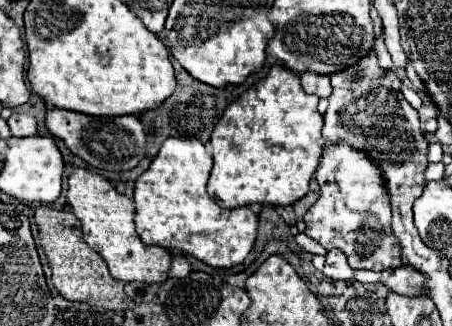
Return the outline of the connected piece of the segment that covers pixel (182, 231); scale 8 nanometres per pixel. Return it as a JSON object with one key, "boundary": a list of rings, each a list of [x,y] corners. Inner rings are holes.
{"boundary":[[[166,139],[150,167],[136,179],[136,231],[148,245],[180,249],[212,267],[232,267],[242,263],[250,253],[256,241],[258,217],[248,205],[238,209],[218,207],[206,191],[210,169],[212,155],[200,139]]]}

